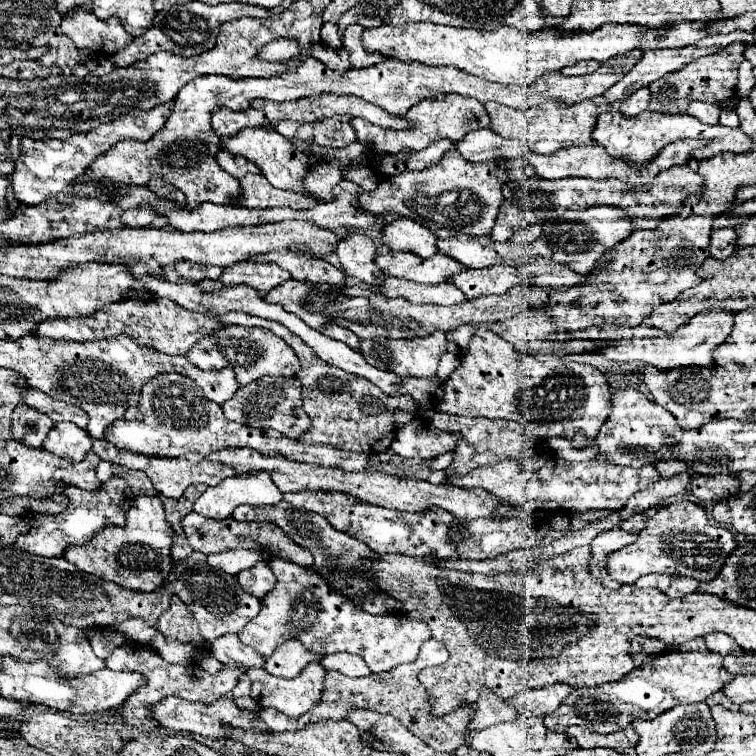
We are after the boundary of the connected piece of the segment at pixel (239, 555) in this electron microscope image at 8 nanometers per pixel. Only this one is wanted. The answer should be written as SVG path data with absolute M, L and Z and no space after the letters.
M235 549L235 551L225 551L225 553L215 553L207 557L207 563L213 569L225 571L229 575L237 575L243 569L253 567L257 561L263 561L267 557L263 557L257 551L245 551L245 549Z

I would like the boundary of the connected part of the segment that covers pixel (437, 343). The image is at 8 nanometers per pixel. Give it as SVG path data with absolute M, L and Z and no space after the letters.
M435 331L429 337L419 339L363 339L359 353L375 367L389 369L397 375L413 375L413 377L435 377L441 355L447 351L445 333Z

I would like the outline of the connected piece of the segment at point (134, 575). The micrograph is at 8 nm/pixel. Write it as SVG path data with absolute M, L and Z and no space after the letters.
M137 497L129 509L129 523L125 527L109 525L101 529L83 547L71 545L65 549L63 559L77 565L81 571L113 581L127 589L153 591L157 589L171 571L171 541L173 529L165 519L163 503L159 497Z

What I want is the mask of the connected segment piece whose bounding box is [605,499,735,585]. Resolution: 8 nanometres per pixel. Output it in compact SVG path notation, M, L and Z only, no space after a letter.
M677 501L667 507L659 507L655 515L651 515L645 527L639 533L639 539L617 553L611 553L605 559L605 569L611 579L619 583L635 583L641 575L647 573L669 573L669 575L689 575L699 581L713 579L725 557L735 549L735 539L729 529L713 527L707 519L707 513L695 501Z

